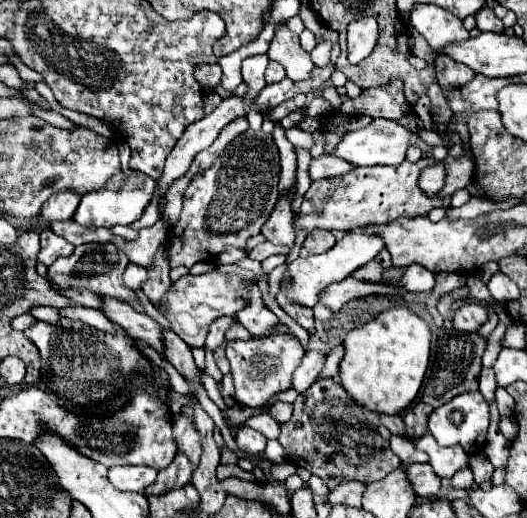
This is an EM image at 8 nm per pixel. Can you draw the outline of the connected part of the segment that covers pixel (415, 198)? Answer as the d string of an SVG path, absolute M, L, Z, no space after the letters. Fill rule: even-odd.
M467 156L459 160L445 158L443 166L447 170L447 184L437 198L427 198L417 186L417 178L419 178L419 172L431 164L435 164L433 158L421 158L415 164L405 160L399 166L355 168L353 172L343 176L317 180L305 194L305 200L297 216L297 226L303 228L305 232L311 232L315 228L329 230L329 232L351 232L355 228L365 228L369 224L387 224L399 216L403 218L425 216L431 208L437 208L437 206L449 208L451 196L471 182L475 164ZM315 204L317 204L317 210L315 210Z

